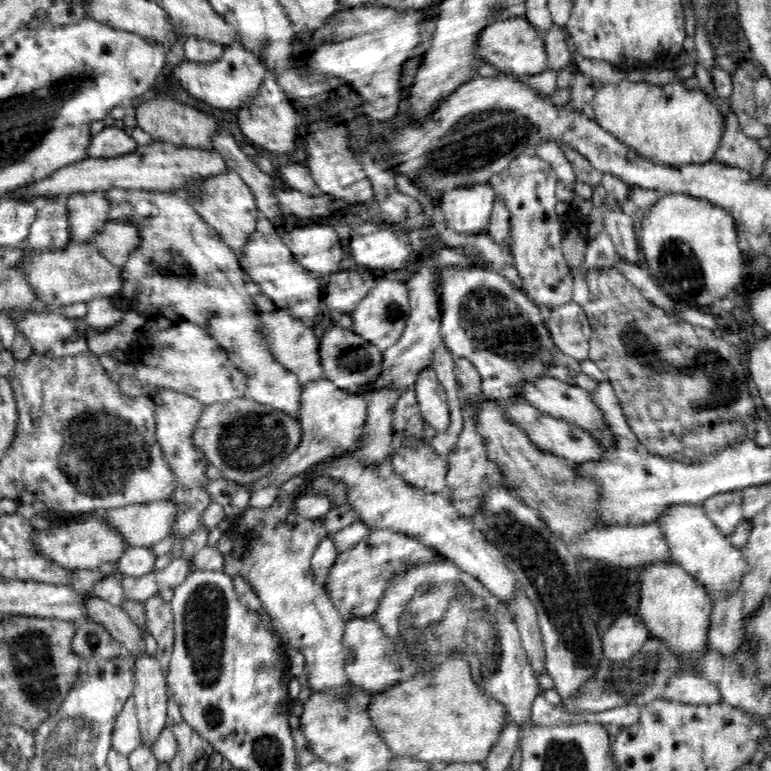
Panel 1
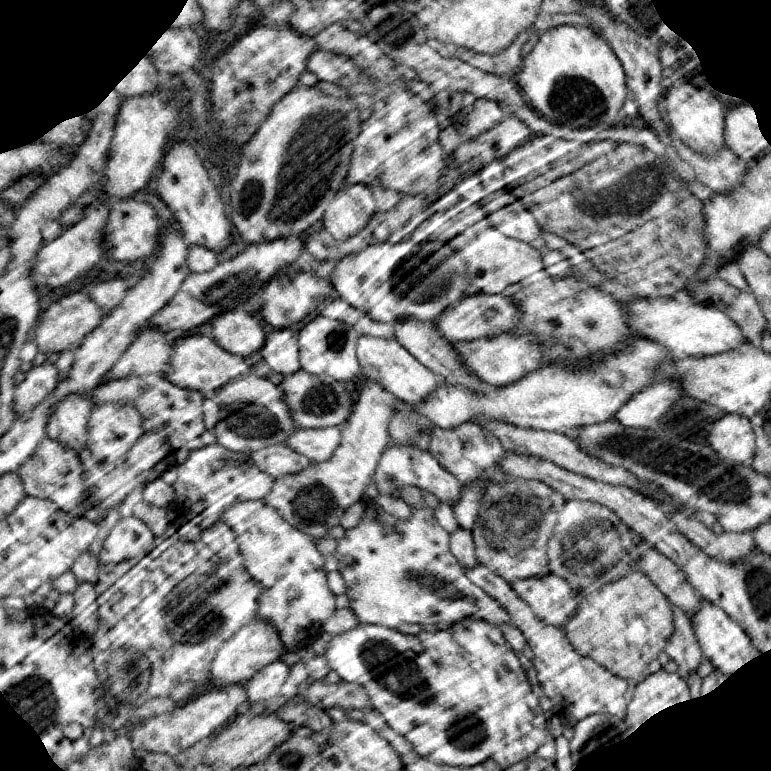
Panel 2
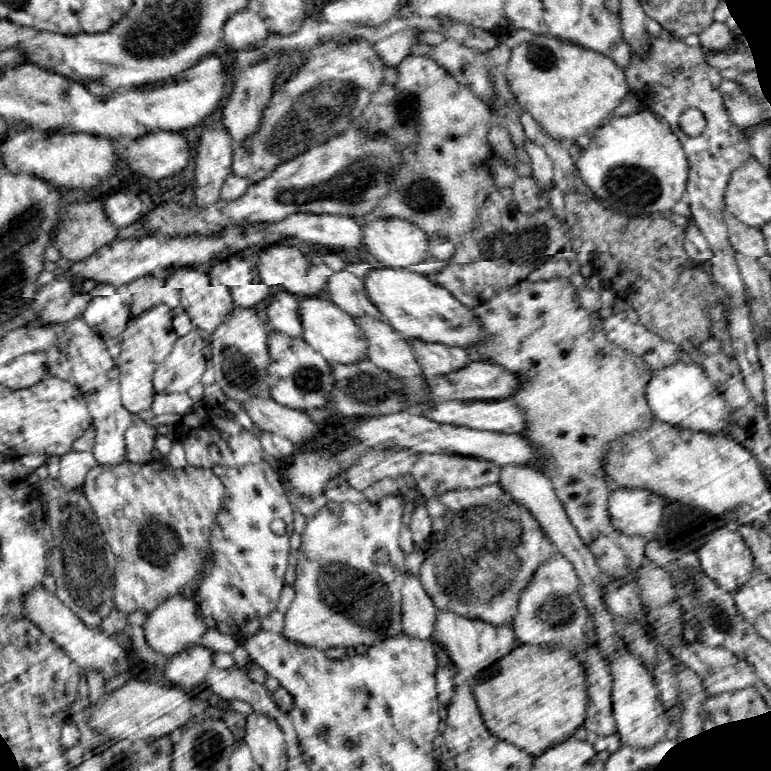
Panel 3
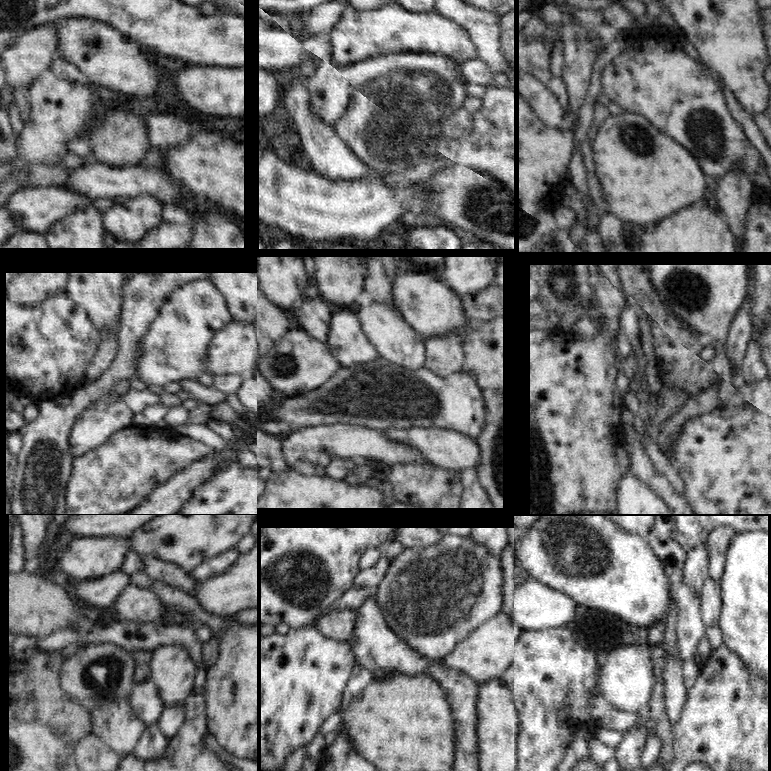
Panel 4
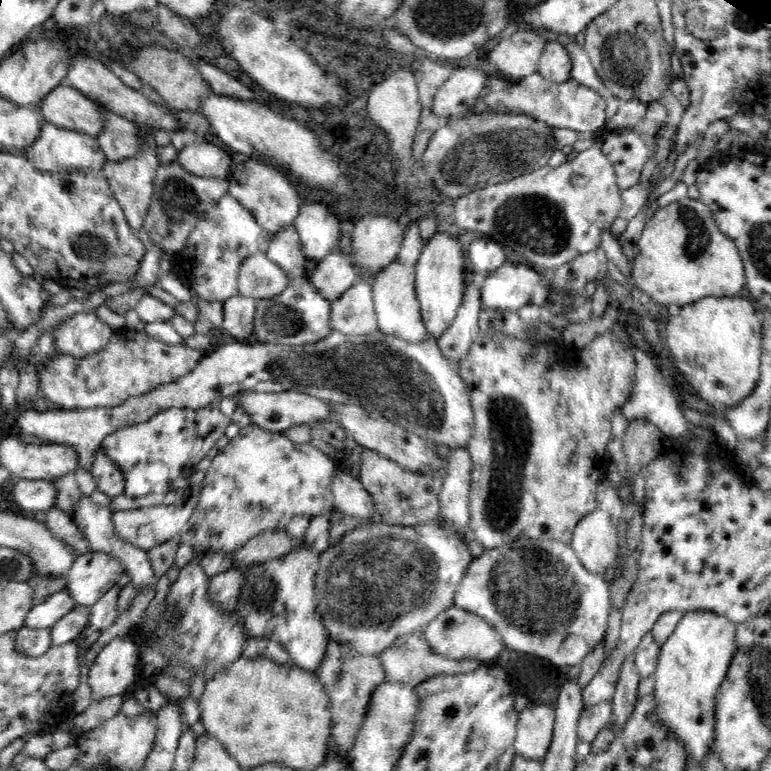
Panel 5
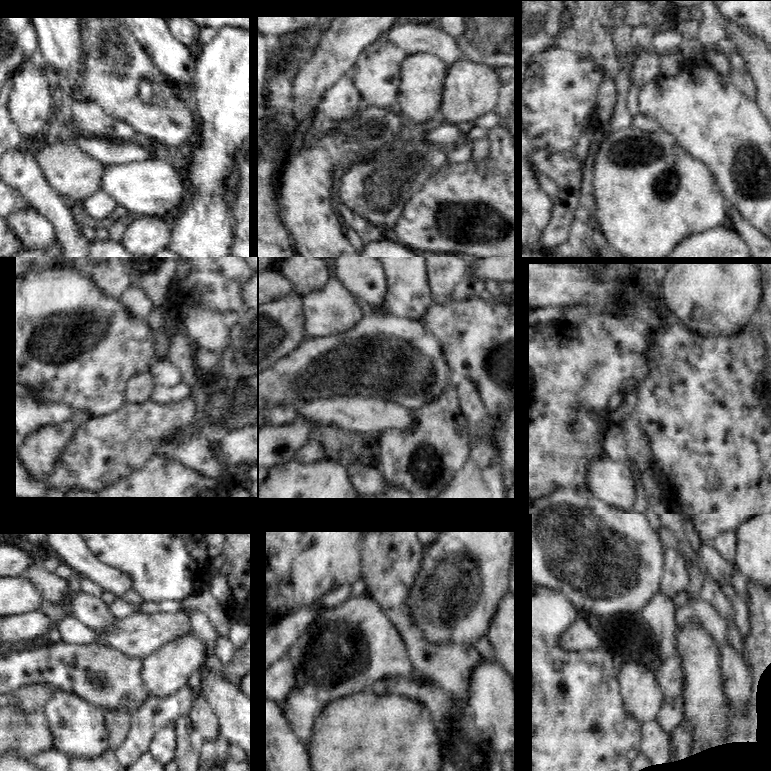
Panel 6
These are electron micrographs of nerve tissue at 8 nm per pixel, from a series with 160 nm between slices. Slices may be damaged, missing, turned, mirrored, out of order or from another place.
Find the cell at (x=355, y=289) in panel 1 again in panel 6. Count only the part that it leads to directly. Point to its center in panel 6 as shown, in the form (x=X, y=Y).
(x=308, y=272)

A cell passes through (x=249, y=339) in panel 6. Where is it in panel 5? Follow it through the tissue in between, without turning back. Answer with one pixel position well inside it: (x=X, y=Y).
(x=296, y=317)

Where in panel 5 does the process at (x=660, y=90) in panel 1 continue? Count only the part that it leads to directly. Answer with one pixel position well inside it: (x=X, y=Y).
(x=684, y=258)

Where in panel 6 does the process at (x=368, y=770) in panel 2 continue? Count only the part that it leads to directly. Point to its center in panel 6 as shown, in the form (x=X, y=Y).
(x=162, y=674)

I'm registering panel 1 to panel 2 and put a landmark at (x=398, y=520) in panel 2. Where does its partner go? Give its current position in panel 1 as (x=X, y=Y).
(x=313, y=500)

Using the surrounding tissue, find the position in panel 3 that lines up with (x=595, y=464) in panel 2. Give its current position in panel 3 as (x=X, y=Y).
(x=576, y=526)

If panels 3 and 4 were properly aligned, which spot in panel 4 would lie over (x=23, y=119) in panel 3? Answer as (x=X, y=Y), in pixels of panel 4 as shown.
(x=121, y=21)

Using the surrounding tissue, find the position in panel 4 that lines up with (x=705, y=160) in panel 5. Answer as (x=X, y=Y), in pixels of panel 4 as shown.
(x=613, y=72)

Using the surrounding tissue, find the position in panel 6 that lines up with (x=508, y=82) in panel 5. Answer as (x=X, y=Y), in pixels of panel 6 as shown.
(x=377, y=88)

